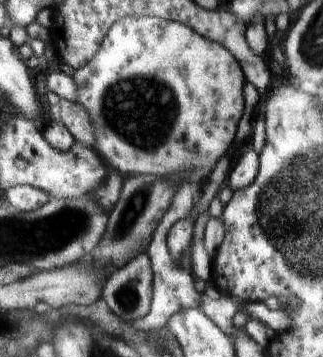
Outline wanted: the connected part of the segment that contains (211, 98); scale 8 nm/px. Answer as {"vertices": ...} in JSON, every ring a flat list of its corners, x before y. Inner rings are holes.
{"vertices":[[154,16,120,18,109,29,101,46,87,65,69,71,79,86,77,101,89,116,95,134,95,149,113,168,127,176,154,174,165,178,177,178,179,188,175,190,172,205,161,218,155,236,146,248,153,270,153,290,149,314,141,317,137,326,141,330,163,328,175,312,185,308,198,308,201,293,193,285,195,277,190,269,176,264,169,254,166,238,169,229,177,221,189,218,195,208,195,194,199,190,197,182,209,176,211,168,227,152,233,142,237,124,243,116,245,98,243,84,245,76,237,60,225,50,222,43,205,38,190,26,177,21,167,21],[219,116,219,126,213,126]]}

